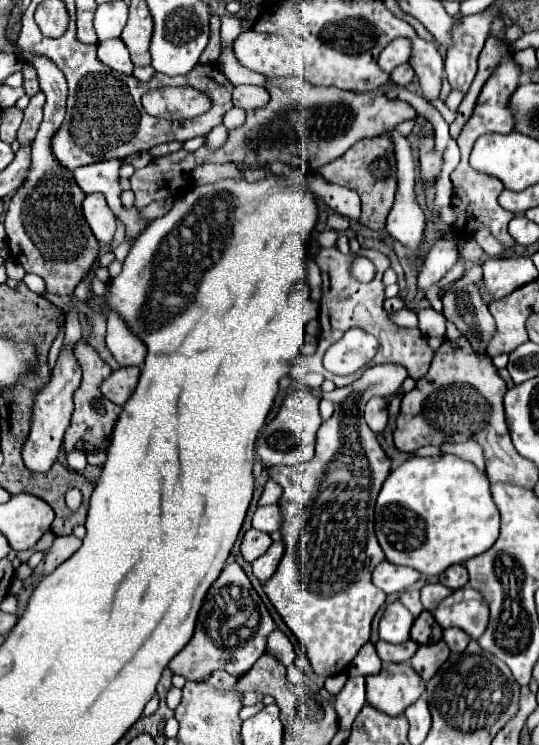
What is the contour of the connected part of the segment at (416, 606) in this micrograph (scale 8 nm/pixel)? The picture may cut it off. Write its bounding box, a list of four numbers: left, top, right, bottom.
[400,586,422,616]

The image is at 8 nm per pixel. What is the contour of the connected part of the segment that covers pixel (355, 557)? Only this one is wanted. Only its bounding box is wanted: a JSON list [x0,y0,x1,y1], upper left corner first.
[264,364,408,676]

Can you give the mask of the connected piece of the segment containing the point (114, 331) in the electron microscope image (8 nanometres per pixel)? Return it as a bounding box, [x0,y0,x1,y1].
[106,314,146,366]

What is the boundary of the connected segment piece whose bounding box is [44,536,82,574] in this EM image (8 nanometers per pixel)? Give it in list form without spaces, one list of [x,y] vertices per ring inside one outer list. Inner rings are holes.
[[[58,536],[46,554],[44,574],[50,574],[52,570],[56,570],[64,560],[68,560],[80,548],[80,544],[82,540],[76,536]]]

